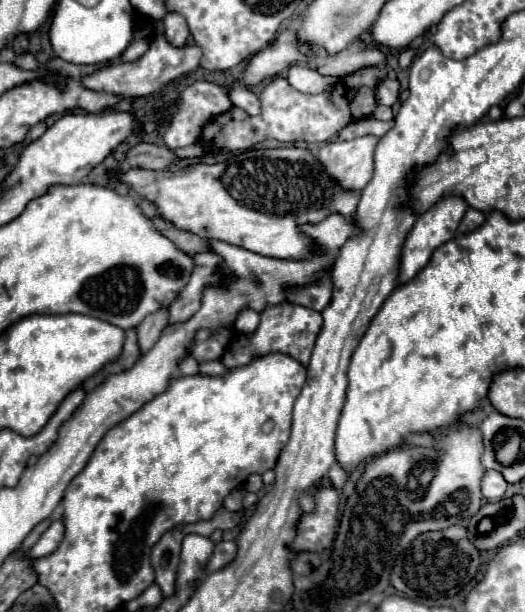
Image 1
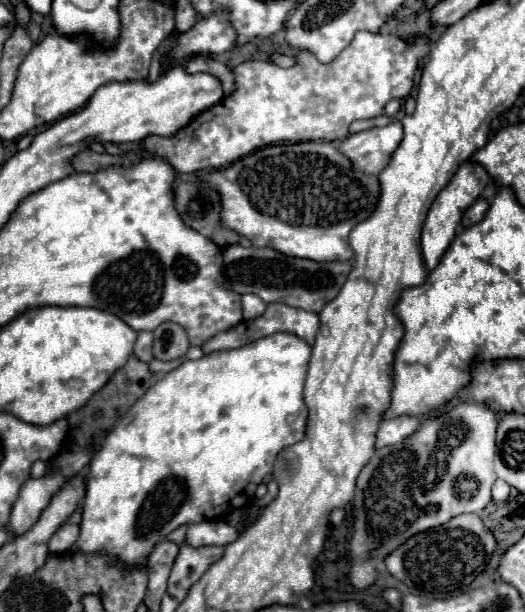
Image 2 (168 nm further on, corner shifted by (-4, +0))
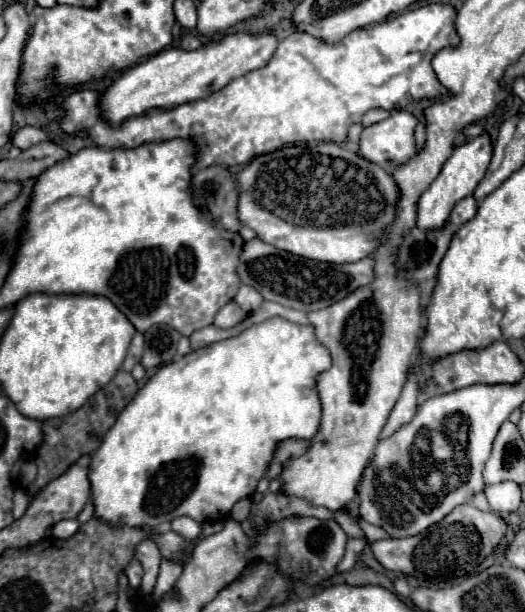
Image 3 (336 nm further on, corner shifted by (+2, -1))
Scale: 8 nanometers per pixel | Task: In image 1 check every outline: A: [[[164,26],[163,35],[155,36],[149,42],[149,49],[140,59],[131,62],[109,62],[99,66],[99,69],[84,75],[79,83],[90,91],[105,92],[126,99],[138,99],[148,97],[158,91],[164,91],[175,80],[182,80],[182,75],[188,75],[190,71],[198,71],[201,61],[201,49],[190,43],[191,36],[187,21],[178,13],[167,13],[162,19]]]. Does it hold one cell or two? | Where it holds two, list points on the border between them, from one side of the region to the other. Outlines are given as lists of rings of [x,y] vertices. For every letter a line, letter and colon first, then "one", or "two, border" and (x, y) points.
A: two, border (163, 35), (172, 45), (189, 43)

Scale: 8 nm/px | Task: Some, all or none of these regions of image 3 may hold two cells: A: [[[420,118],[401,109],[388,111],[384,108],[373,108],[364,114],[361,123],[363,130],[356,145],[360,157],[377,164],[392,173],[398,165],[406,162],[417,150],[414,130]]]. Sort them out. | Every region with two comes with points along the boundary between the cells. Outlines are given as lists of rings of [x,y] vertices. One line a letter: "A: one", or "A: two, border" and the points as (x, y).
A: two, border (391, 111), (388, 117), (363, 127)

